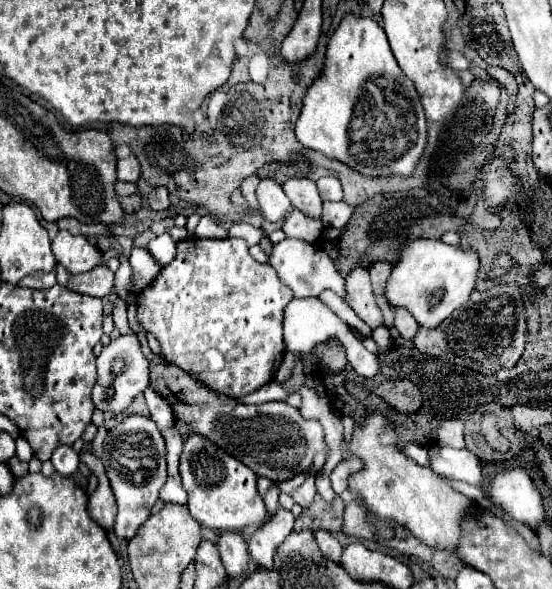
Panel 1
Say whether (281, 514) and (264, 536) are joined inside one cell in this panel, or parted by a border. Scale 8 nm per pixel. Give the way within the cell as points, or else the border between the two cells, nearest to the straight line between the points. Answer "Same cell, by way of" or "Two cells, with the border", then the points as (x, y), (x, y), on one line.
Same cell, by way of (276, 526)

